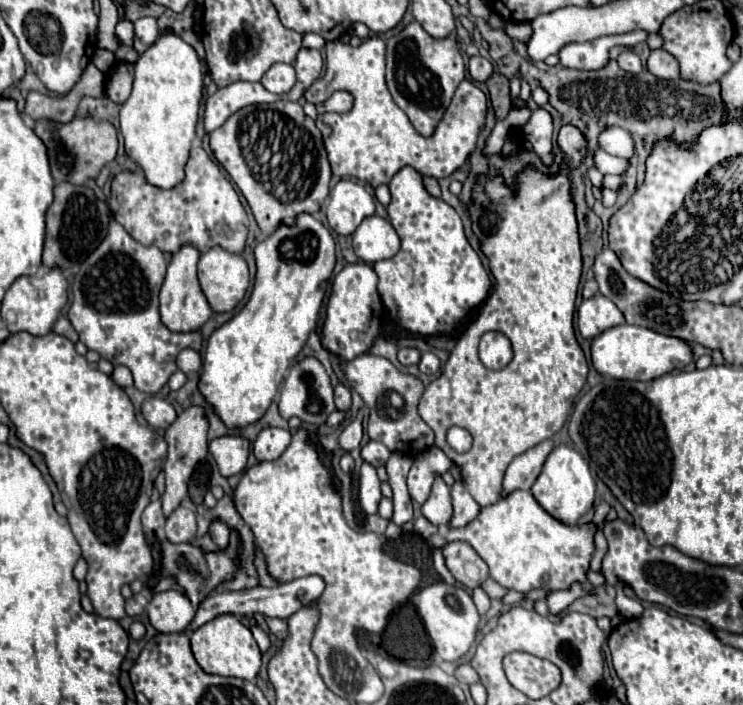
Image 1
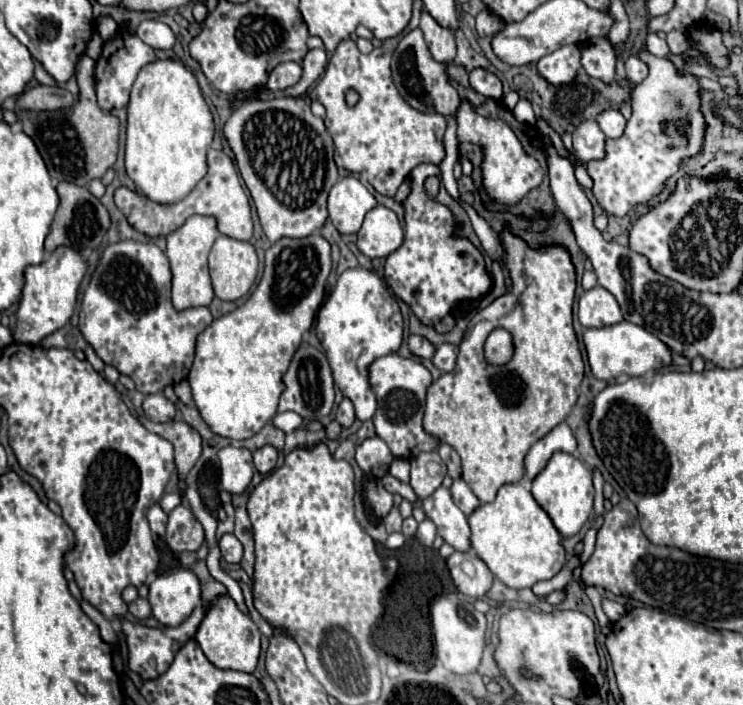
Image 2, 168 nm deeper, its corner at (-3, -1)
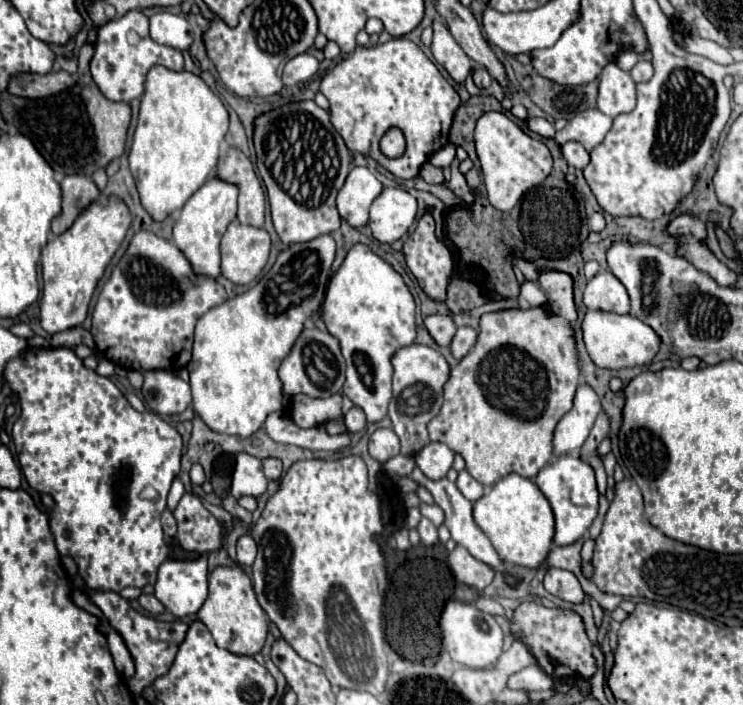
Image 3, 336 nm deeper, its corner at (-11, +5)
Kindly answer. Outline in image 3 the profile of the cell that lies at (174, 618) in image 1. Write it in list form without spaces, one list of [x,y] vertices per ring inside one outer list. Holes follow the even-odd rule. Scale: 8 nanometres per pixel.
[[[207,553],[195,561],[165,561],[159,567],[155,597],[175,617],[195,615],[207,599]]]

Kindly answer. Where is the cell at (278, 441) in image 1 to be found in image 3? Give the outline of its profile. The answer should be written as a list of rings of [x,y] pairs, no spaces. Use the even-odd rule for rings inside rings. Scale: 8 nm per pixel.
[[[275,457],[263,459],[263,467],[265,467],[265,477],[267,477],[267,479],[279,479],[281,473],[283,473],[283,465],[281,465],[281,461],[275,459]]]

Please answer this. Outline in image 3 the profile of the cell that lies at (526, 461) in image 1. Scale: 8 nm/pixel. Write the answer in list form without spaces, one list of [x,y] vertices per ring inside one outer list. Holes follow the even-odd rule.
[[[585,383],[579,385],[575,395],[575,405],[569,413],[561,417],[553,433],[553,455],[575,453],[587,441],[595,417],[601,411],[599,397]]]

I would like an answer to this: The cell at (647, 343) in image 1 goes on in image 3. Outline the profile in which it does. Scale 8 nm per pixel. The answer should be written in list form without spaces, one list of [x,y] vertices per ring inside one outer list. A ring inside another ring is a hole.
[[[587,311],[583,319],[583,341],[595,365],[603,369],[649,365],[661,347],[661,337],[647,323],[631,315],[617,315],[617,313],[603,313],[603,311]]]

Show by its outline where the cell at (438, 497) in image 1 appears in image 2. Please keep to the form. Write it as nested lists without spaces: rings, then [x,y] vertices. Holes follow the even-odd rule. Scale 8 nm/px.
[[[439,487],[433,495],[423,499],[425,515],[437,525],[437,533],[457,551],[471,549],[471,531],[465,513],[453,503],[451,491]]]

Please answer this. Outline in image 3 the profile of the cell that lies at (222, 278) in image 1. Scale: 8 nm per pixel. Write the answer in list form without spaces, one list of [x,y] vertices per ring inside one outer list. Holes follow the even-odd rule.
[[[231,221],[221,239],[221,273],[235,285],[249,285],[269,259],[271,239],[265,229]]]

